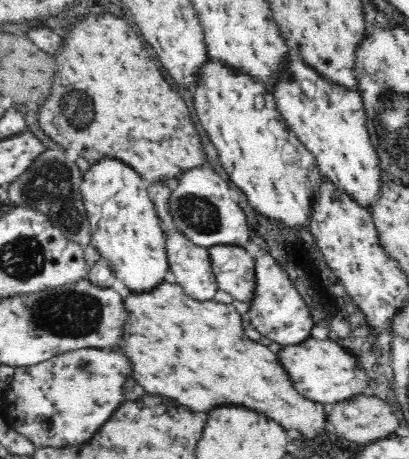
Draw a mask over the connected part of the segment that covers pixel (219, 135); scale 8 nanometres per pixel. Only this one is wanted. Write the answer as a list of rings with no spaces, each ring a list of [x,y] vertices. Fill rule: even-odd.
[[[206,57],[195,70],[193,95],[195,110],[203,128],[218,150],[220,160],[233,184],[244,192],[249,202],[272,220],[289,227],[299,226],[307,230],[309,206],[323,176],[320,174],[316,158],[297,137],[292,135],[284,118],[274,104],[271,90],[265,82],[254,76],[244,74],[239,68],[230,66],[220,58]]]

